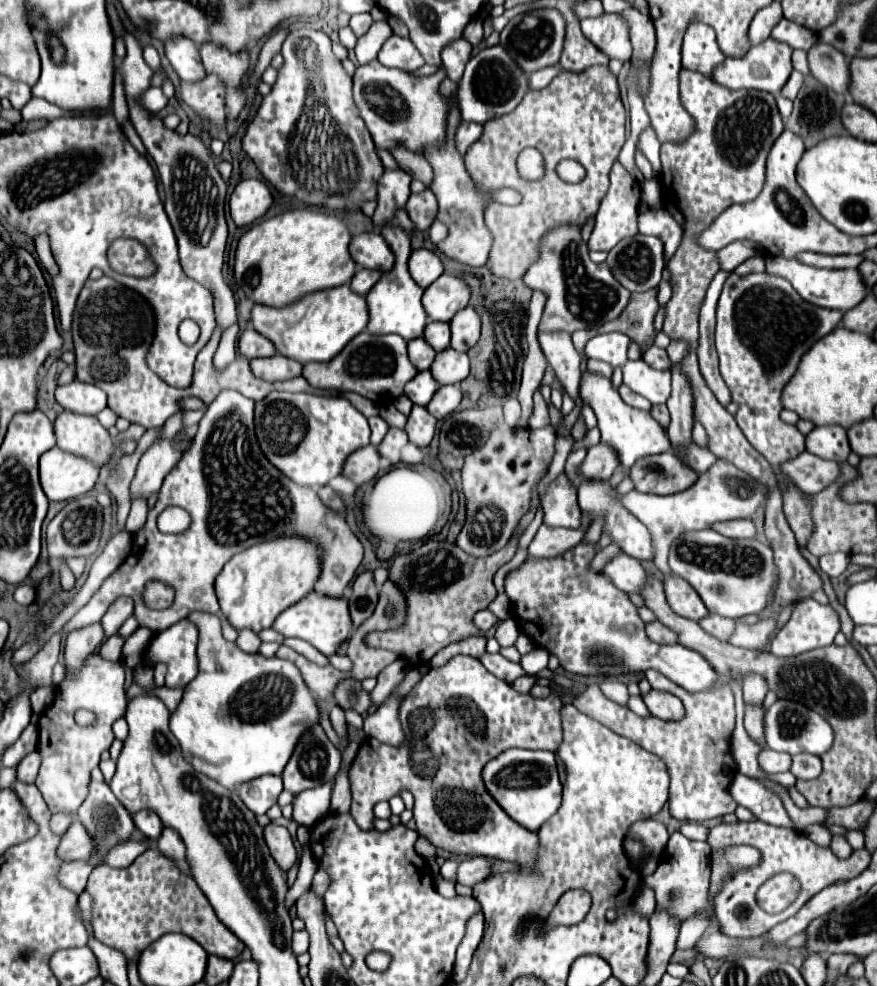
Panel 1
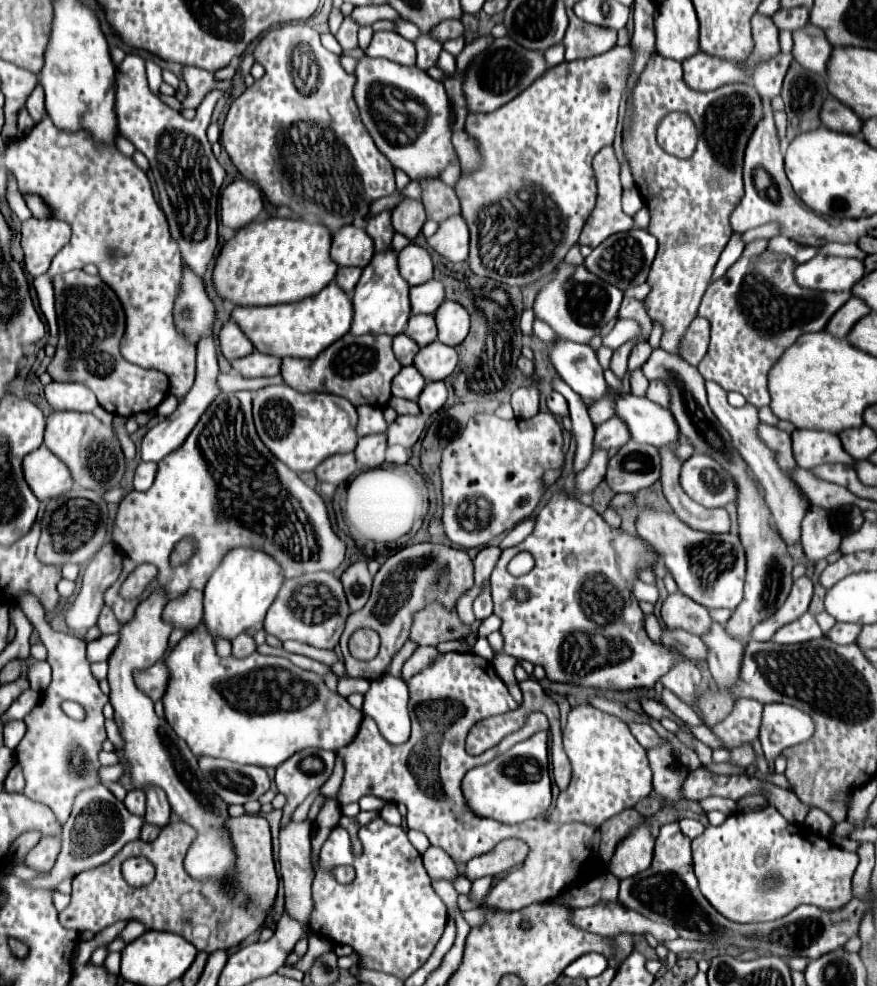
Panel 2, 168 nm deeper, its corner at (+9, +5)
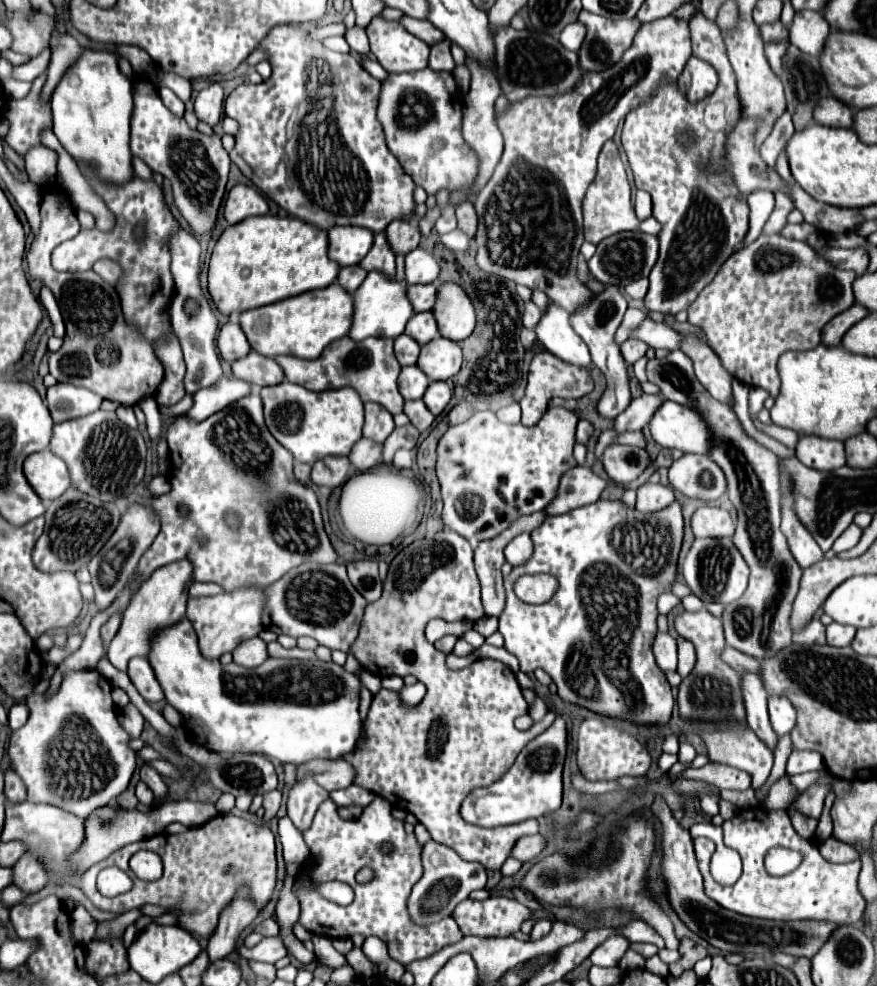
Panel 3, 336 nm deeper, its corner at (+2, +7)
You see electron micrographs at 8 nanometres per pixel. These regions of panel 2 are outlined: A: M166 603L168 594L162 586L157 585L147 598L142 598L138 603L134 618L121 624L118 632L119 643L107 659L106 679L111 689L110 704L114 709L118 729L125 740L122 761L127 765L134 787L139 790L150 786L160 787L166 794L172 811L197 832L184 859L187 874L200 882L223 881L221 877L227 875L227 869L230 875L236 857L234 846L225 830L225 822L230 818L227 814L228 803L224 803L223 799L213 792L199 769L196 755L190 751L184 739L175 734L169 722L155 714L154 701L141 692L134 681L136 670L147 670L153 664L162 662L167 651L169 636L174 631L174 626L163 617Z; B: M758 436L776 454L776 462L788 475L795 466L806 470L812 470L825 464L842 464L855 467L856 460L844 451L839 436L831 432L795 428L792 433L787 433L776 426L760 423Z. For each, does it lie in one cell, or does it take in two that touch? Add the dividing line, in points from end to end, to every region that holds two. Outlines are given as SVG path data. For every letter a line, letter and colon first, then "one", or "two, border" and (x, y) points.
A: one
B: two, border (790, 433), (792, 456), (796, 465)

